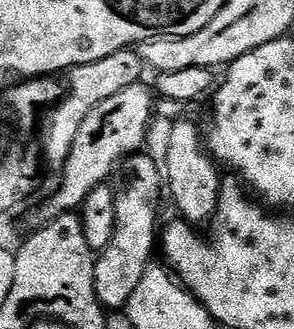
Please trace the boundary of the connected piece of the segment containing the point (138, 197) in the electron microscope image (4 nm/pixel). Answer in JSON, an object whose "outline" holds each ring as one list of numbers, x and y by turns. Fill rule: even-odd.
{"outline":[[144,153,127,156,118,167,113,176,113,190,115,192,115,208,117,221,113,229,113,241,109,241,107,248,101,252,95,261,93,273,93,289,99,304,105,309,126,308,129,297,133,297,133,289,137,289,145,269,152,262,151,250,157,247,157,227,155,222,159,219,159,191,161,195,161,167,154,163]]}

